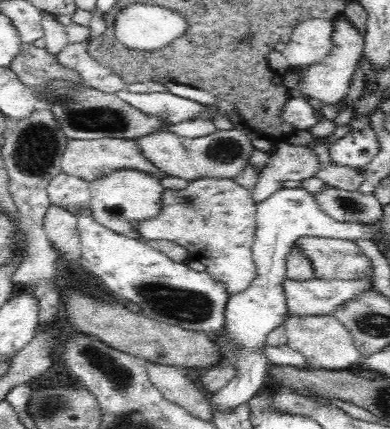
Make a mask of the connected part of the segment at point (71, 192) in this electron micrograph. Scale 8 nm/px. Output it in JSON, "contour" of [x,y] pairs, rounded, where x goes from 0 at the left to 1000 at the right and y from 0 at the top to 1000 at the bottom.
{"contour":[[[156,401],[141,408],[121,436],[136,478],[192,480],[221,497],[233,473],[231,422]]]}

